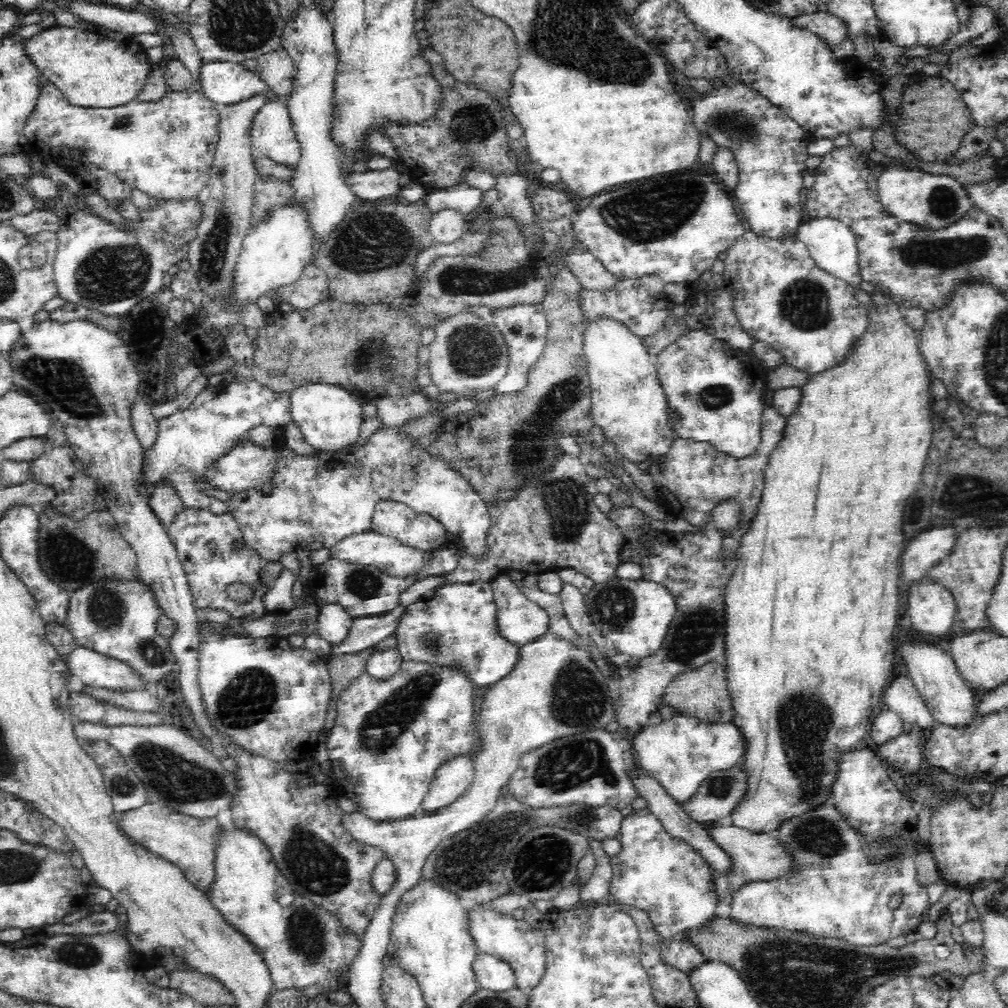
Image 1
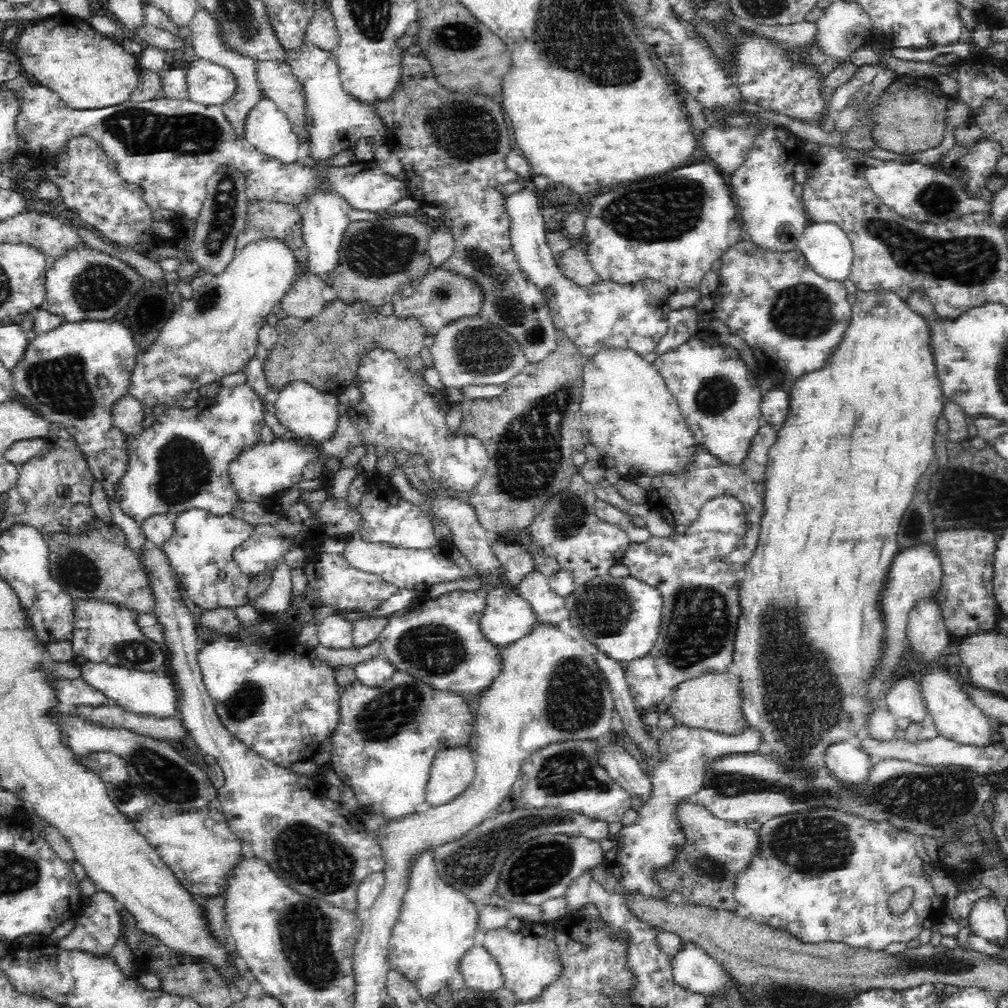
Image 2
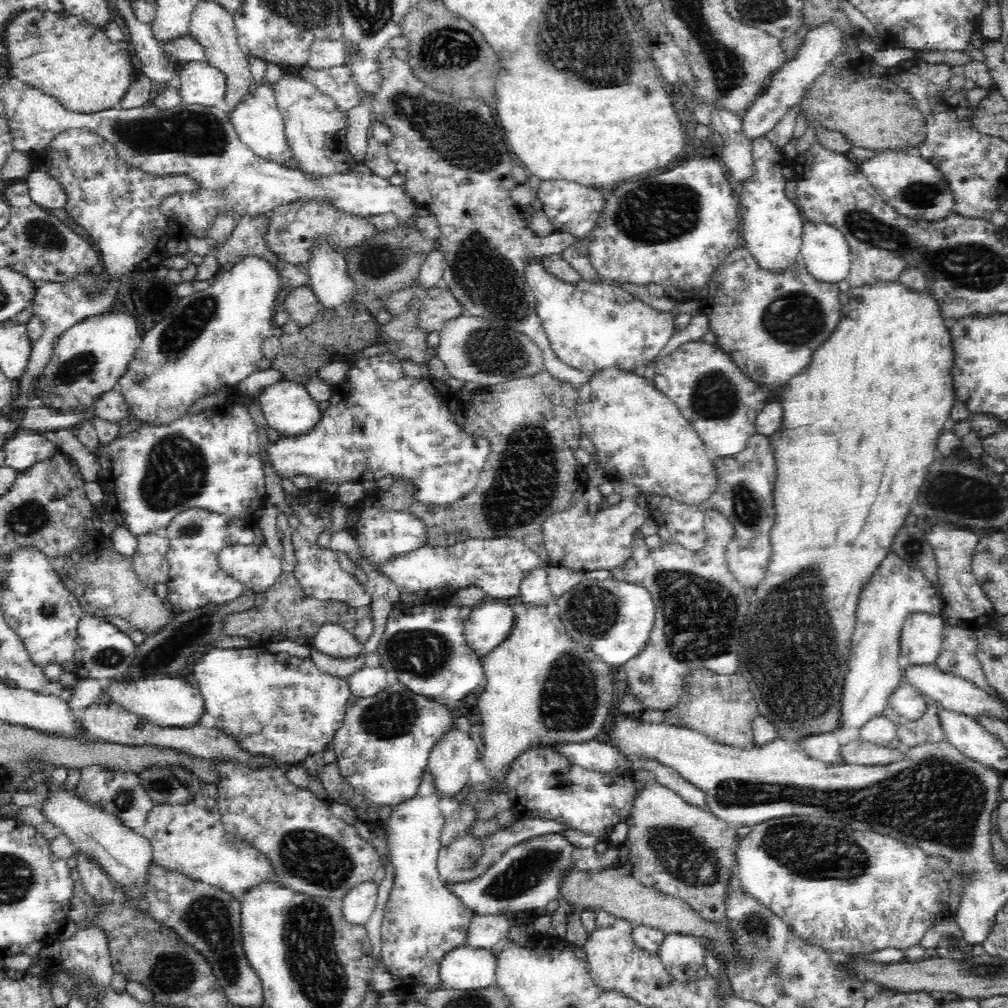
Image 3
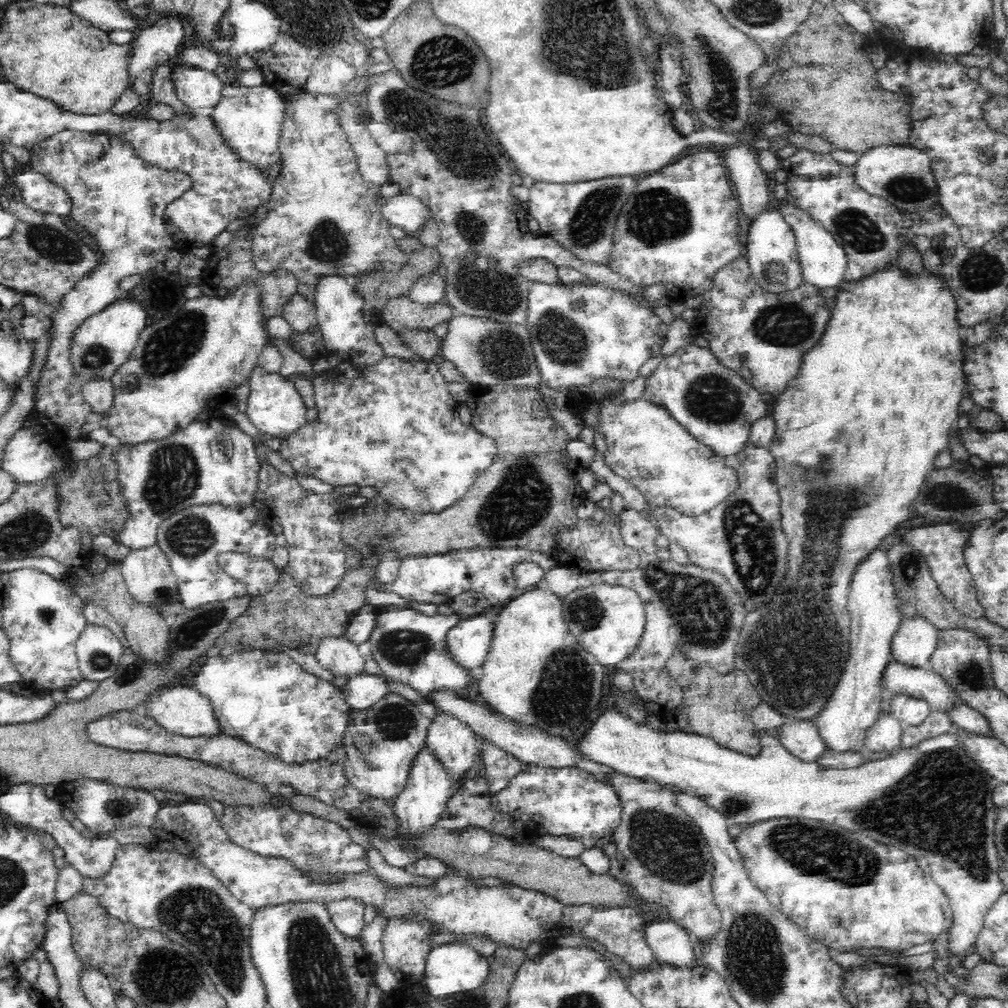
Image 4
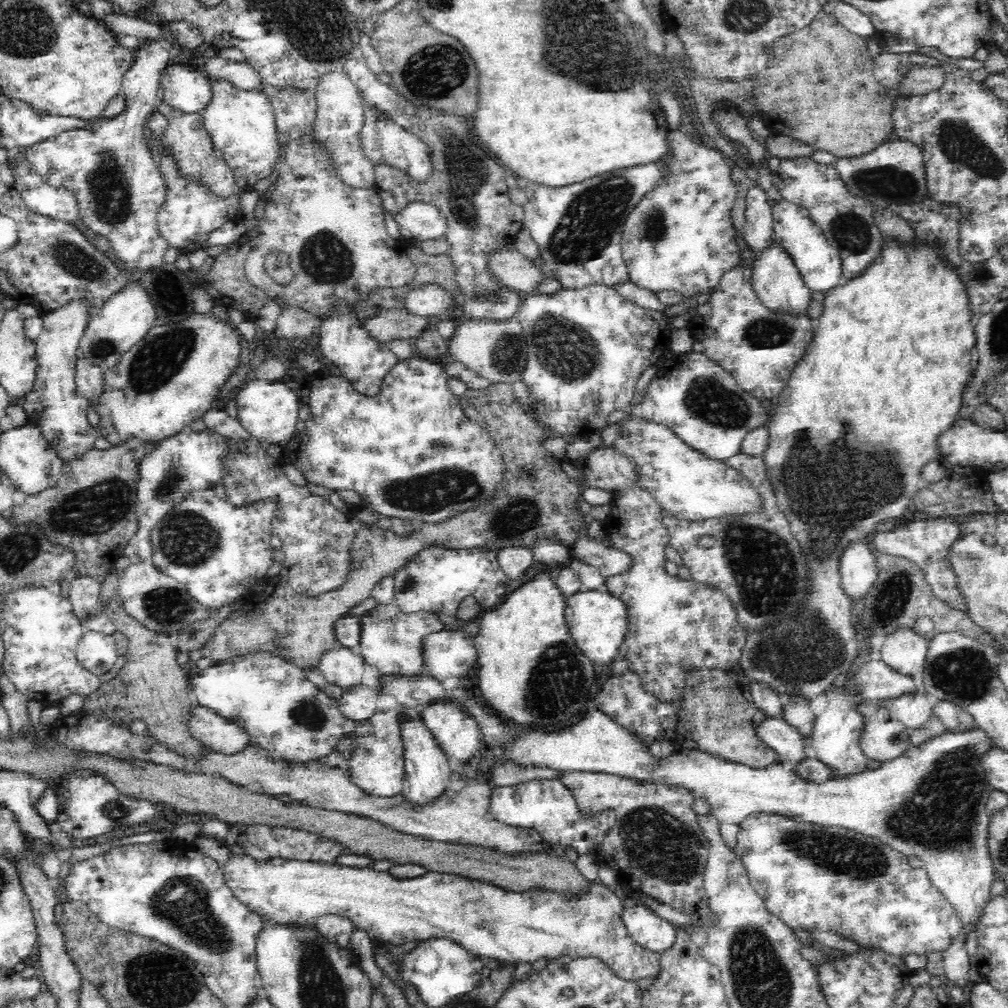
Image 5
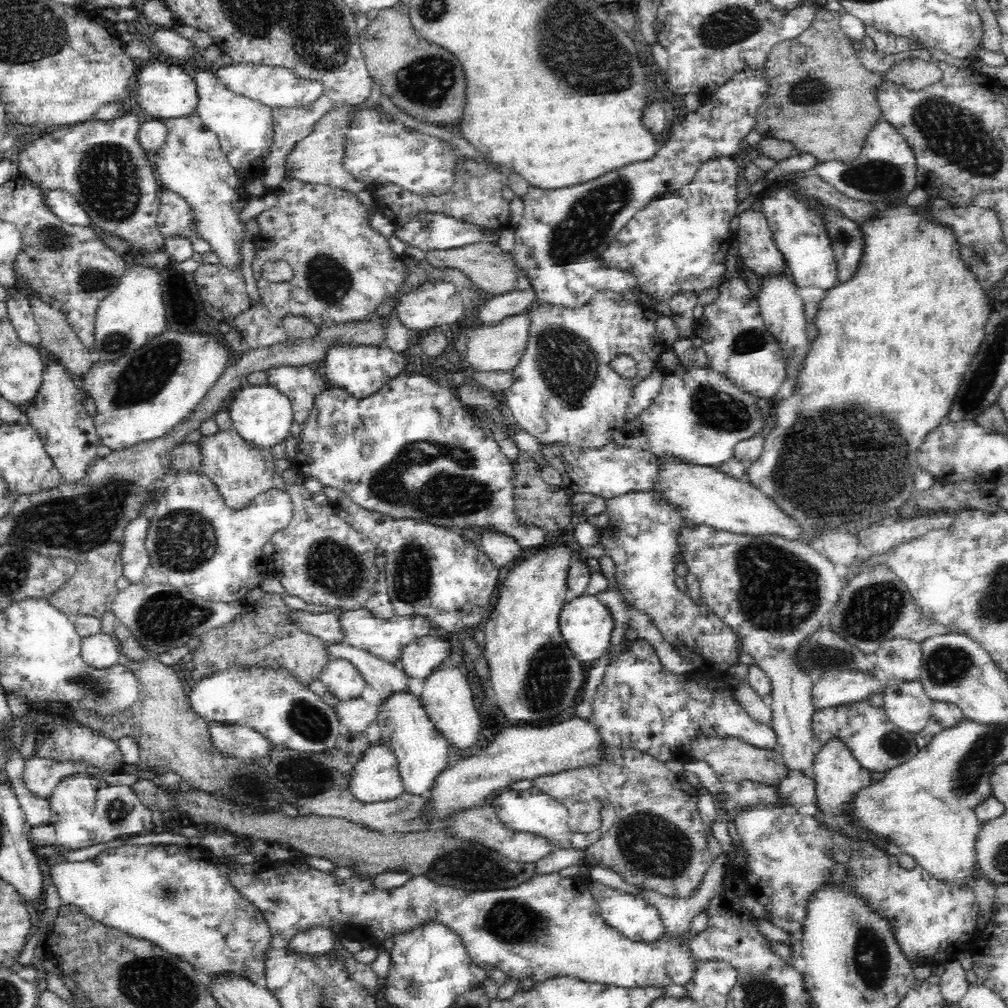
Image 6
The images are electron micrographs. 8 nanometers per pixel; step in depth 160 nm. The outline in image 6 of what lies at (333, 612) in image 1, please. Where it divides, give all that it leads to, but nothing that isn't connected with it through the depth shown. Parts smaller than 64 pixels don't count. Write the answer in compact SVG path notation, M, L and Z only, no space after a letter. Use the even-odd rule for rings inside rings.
M336 657L330 658L321 672L320 679L326 690L334 694L339 701L361 696L367 683L352 662Z

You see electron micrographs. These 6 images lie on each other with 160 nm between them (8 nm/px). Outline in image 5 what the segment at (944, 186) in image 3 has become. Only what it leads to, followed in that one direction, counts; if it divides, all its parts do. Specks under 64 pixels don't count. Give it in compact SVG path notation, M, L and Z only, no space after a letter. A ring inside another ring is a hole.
M898 138L889 139L882 146L858 156L840 157L833 164L852 194L883 205L918 204L930 199L922 149Z

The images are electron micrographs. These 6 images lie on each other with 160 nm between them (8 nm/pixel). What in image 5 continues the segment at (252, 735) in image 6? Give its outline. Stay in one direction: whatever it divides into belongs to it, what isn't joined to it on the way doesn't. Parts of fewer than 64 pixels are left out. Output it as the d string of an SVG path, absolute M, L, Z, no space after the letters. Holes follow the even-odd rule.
M196 701L187 710L185 725L187 734L210 751L232 754L249 743L244 729Z

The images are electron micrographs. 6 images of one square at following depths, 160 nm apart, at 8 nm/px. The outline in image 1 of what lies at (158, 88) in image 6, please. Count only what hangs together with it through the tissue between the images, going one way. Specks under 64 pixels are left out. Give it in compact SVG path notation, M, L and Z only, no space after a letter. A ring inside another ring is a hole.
M205 62L200 70L204 93L216 104L238 104L254 96L276 99L272 89L262 80L255 69L248 69L242 63Z

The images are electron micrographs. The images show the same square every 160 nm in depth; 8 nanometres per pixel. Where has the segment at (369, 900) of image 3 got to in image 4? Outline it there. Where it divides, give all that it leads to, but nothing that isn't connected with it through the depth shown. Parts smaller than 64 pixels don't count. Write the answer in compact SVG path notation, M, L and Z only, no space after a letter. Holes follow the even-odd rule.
M346 896L340 900L330 901L328 909L334 925L344 935L351 938L360 937L367 921L364 919L367 905L361 896Z

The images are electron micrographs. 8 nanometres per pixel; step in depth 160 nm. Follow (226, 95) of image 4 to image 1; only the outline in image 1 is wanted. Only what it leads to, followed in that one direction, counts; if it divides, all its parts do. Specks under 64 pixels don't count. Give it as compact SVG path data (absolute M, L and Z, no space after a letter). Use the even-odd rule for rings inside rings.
M281 98L268 99L266 104L254 116L251 130L251 150L255 160L262 156L269 158L279 165L292 168L297 166L301 159L301 146L296 133L293 131L288 107Z

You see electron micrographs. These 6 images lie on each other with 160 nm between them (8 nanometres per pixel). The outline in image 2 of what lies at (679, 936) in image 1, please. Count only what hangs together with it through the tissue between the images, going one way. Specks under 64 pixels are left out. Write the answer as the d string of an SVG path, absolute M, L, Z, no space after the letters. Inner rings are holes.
M675 721L675 725L671 729L662 729L658 725L648 726L647 733L650 740L657 744L657 754L644 753L642 760L644 768L652 779L652 787L654 787L654 794L652 800L644 803L638 813L634 822L623 826L617 834L612 836L613 847L604 855L603 865L610 870L610 873L616 879L619 890L626 898L642 895L645 898L652 898L654 900L662 900L672 905L682 905L686 902L678 892L673 892L657 880L657 877L663 871L674 871L675 863L677 862L678 854L681 853L682 848L686 846L686 833L680 824L680 815L678 815L678 806L682 802L691 800L691 797L696 797L696 794L703 787L704 774L706 768L714 762L720 760L722 756L730 756L730 754L750 754L757 752L761 744L761 734L754 729L746 726L744 730L734 734L724 734L708 729L694 728L684 725L682 722Z

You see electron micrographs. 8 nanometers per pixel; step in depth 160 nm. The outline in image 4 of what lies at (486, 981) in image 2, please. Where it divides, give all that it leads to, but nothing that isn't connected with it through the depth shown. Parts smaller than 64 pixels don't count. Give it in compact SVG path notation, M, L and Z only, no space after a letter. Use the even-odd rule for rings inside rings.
M442 944L434 946L426 960L426 976L423 984L428 985L428 991L435 998L466 992L480 988L486 984L490 972L490 965L484 955L469 946L462 944Z

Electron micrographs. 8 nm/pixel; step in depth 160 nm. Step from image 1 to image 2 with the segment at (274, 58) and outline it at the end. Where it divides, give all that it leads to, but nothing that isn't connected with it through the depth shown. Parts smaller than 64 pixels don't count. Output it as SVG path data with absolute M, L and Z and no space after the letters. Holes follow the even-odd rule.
M257 61L257 77L264 97L273 100L278 109L286 113L298 134L298 141L303 147L307 144L305 126L305 97L302 85L294 75L288 61Z

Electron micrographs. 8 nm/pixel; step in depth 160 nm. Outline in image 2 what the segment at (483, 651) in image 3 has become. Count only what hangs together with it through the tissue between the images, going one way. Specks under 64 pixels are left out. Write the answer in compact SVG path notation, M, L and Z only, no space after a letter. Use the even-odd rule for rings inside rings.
M502 584L490 588L486 596L485 610L482 612L480 620L480 627L486 639L495 645L505 647L530 634L536 624L539 622L536 620L532 605L517 593L514 586Z

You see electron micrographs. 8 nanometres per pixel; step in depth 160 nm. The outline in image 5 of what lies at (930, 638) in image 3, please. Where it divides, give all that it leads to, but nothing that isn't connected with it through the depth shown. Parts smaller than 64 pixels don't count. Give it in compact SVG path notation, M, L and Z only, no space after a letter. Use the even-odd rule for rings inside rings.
M900 627L886 636L880 650L881 661L887 666L915 679L926 670L929 640L910 627Z

